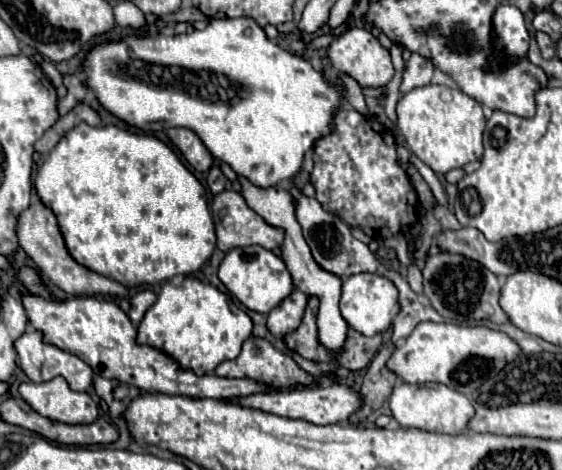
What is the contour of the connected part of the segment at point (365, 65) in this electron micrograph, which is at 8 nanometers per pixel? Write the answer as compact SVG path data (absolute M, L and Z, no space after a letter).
M348 28L344 34L336 36L328 46L328 60L334 70L354 78L360 88L378 88L386 86L394 76L394 66L390 52L380 46L380 42L364 28Z

